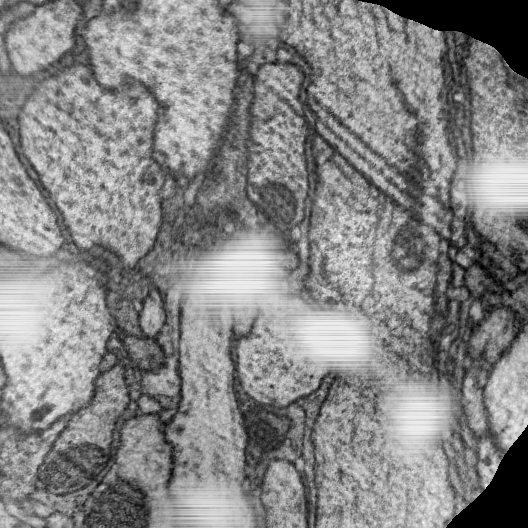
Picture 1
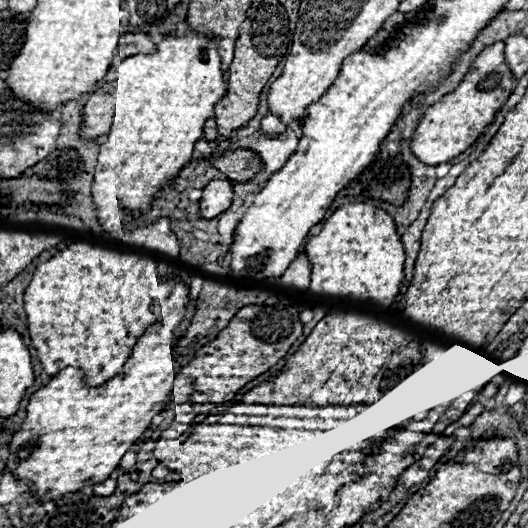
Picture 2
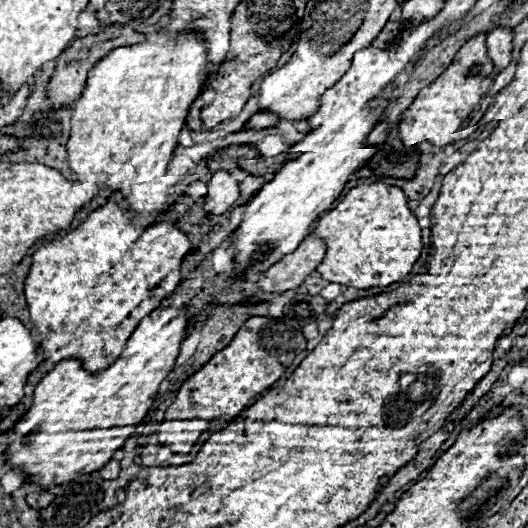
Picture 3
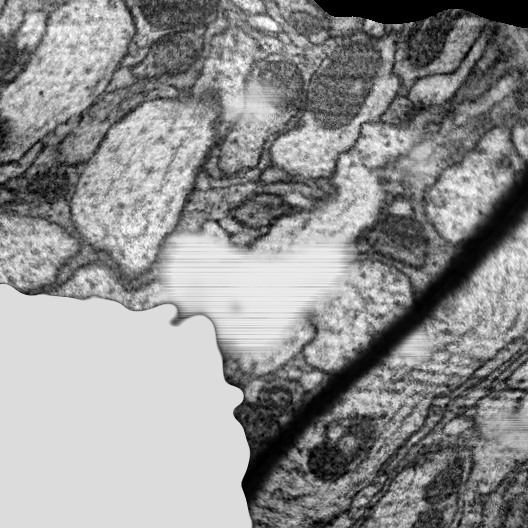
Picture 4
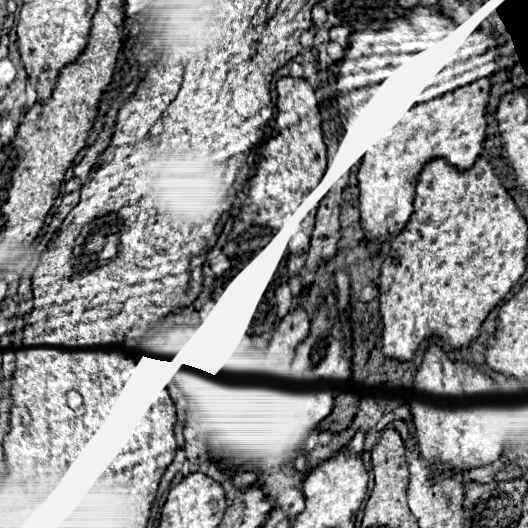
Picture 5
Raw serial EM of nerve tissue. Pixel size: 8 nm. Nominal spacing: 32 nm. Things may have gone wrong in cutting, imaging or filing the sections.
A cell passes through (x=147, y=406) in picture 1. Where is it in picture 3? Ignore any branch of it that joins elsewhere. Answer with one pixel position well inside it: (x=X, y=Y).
(x=259, y=119)

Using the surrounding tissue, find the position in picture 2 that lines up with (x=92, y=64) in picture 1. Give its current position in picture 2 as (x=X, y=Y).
(x=56, y=377)

